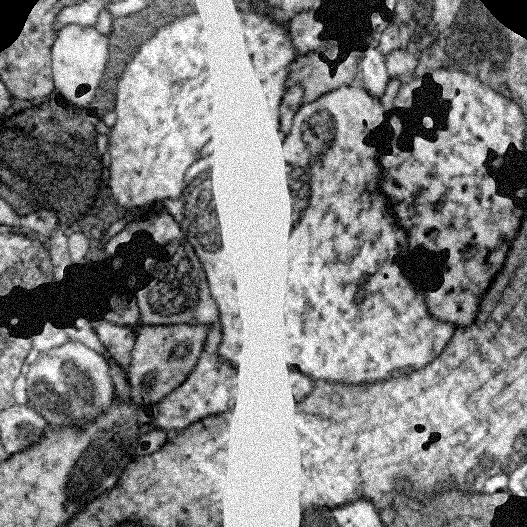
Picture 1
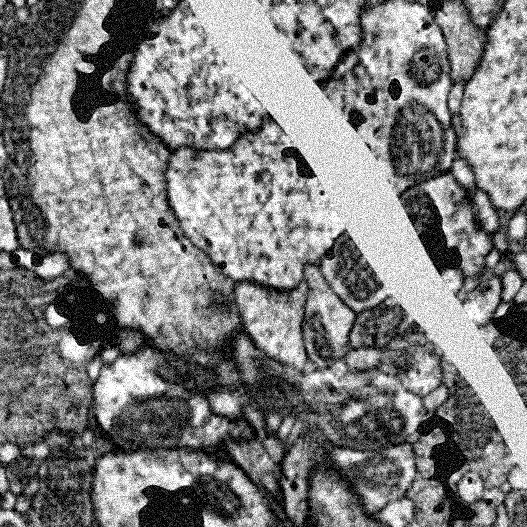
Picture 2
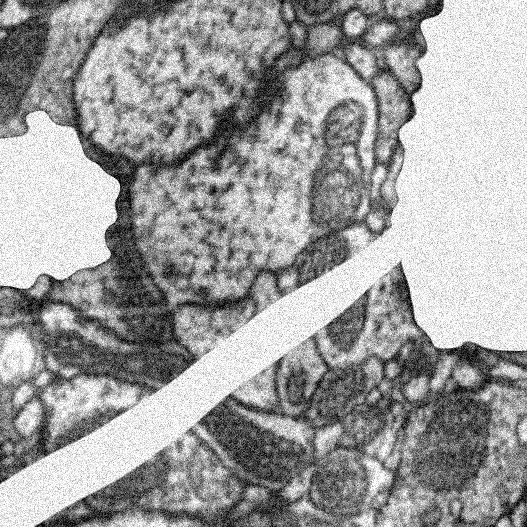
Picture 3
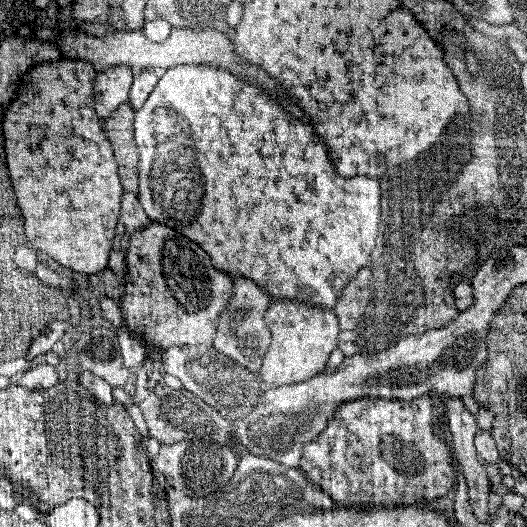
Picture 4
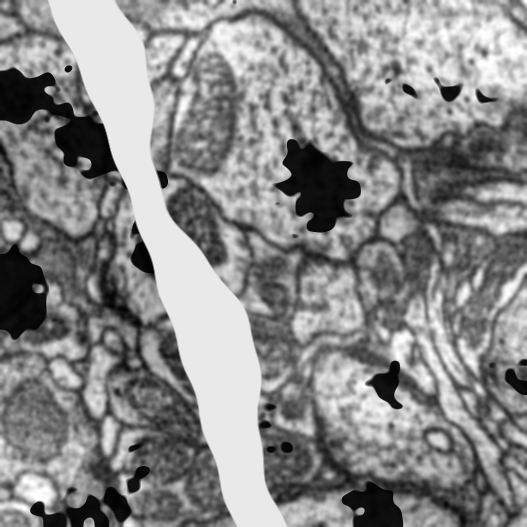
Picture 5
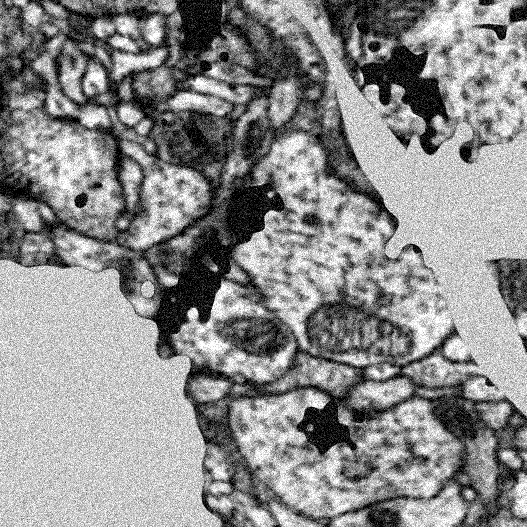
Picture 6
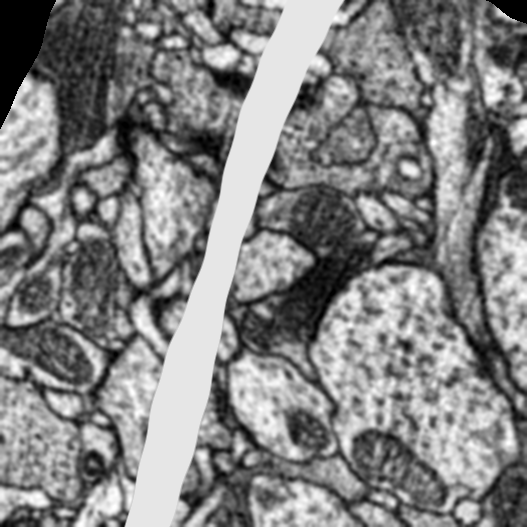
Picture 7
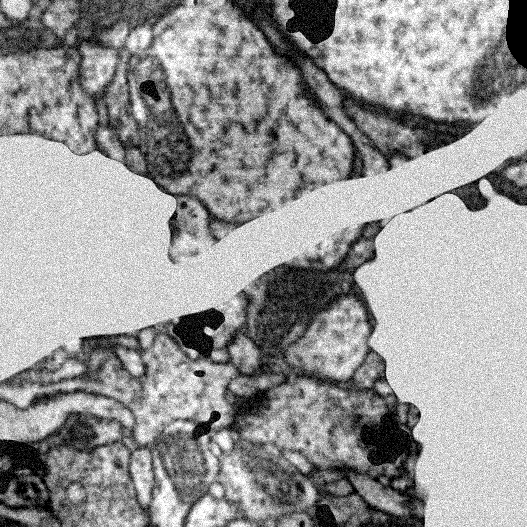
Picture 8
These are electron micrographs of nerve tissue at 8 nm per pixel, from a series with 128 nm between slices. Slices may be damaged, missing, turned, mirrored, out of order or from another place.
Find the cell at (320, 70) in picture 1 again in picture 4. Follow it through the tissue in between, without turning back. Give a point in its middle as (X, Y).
(119, 127)

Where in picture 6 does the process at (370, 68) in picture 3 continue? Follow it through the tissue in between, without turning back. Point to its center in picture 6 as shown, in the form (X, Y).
(379, 372)

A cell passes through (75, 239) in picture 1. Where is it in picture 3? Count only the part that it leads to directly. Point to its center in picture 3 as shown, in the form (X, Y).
(443, 370)

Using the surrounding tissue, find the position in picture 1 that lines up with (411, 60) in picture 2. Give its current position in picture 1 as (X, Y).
(333, 130)

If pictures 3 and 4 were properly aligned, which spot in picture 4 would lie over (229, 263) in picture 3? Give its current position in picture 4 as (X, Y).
(284, 279)

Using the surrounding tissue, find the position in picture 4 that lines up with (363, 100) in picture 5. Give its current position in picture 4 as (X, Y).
(336, 123)

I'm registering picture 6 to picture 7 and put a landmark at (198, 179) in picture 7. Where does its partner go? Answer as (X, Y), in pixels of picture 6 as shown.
(102, 151)

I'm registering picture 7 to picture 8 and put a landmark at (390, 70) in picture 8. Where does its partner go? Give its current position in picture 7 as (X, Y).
(523, 269)

